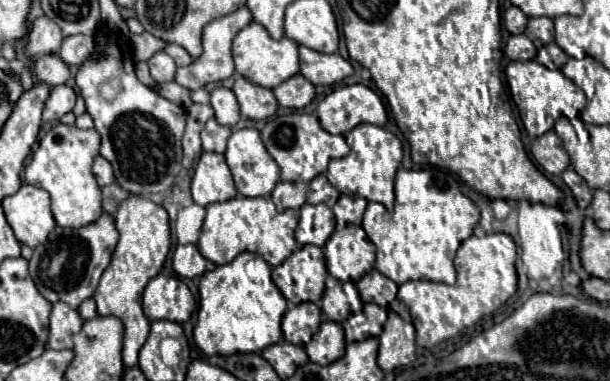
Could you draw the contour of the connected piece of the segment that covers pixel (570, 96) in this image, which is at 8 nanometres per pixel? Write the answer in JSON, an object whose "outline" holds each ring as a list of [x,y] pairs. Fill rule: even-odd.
{"outline":[[[535,60],[509,62],[509,66],[505,68],[505,76],[507,76],[507,84],[511,90],[513,102],[519,108],[523,126],[531,138],[537,138],[537,136],[551,130],[559,116],[575,118],[587,106],[585,92],[581,88],[577,88],[569,78],[565,78],[563,72],[549,70],[541,64],[537,64]]]}

